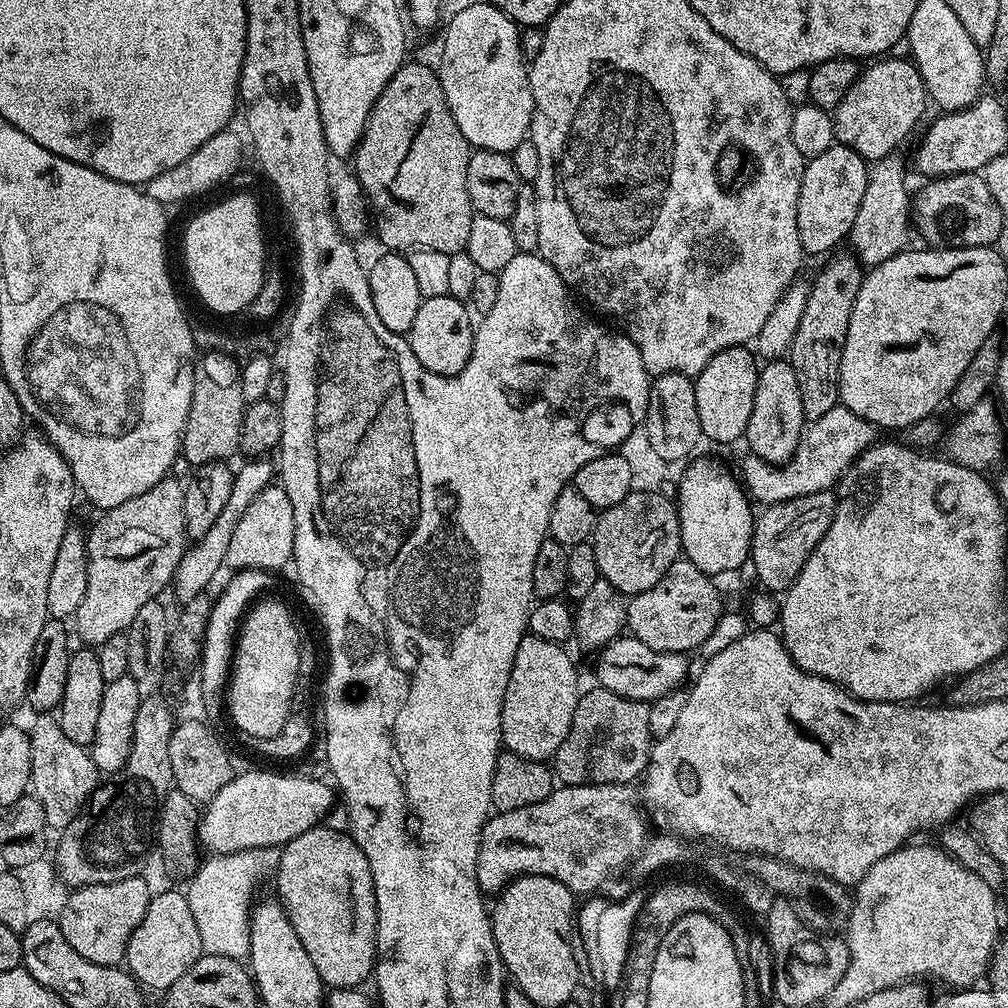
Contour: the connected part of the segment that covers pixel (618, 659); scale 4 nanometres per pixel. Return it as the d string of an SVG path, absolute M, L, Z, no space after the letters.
M624 634L610 641L607 646L599 649L597 656L600 657L596 660L595 683L622 698L651 702L662 698L668 692L677 691L681 687L680 683L689 679L687 655L650 650L646 642L631 634Z

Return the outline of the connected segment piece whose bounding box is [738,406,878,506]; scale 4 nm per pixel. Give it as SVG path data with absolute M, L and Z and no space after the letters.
M843 406L827 408L818 419L805 427L798 450L794 450L786 463L771 464L748 454L740 464L738 476L749 497L760 506L781 504L815 492L827 492L835 489L844 471L877 439L876 435L878 432L874 425L850 409Z

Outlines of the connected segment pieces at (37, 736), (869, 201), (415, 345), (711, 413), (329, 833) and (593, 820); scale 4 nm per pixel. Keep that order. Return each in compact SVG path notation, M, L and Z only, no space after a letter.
M44 714L37 720L40 721L30 728L30 788L38 802L42 802L42 810L46 810L49 829L63 830L75 816L84 811L84 806L98 783L98 773L91 751L83 744L70 742L59 719Z
M869 175L866 194L862 194L858 214L846 236L852 243L851 251L861 265L881 264L886 262L886 258L897 256L909 247L908 224L910 228L910 213L913 208L913 197L912 200L908 197L908 188L902 177Z
M450 295L421 299L418 314L414 314L414 322L406 333L408 345L414 350L414 358L418 358L426 370L439 376L459 374L466 362L470 362L476 341L471 315L473 313L465 301L455 300Z
M737 346L714 354L714 358L710 358L710 362L706 362L704 369L694 378L698 422L705 441L717 440L720 444L728 444L743 437L754 404L757 371L757 357L747 347Z
M324 827L306 830L306 834L298 834L298 838L279 849L274 864L275 895L290 918L290 926L294 926L294 934L306 946L306 954L310 954L321 982L329 989L359 989L376 967L376 895L370 862L366 862L366 854L362 854L347 831Z
M566 784L553 787L552 793L542 802L534 802L534 806L496 812L484 821L480 835L476 863L480 891L499 894L508 885L510 878L545 876L562 882L562 886L566 886L573 894L595 893L595 888L602 887L615 872L622 871L624 867L627 869L645 850L650 824L637 793L635 796L632 790L627 784Z

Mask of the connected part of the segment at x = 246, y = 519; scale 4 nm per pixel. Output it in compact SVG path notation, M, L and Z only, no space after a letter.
M279 486L263 488L258 498L254 498L254 502L246 506L246 514L238 518L238 526L234 526L230 547L226 550L225 565L232 570L247 568L277 570L276 568L291 561L294 536L294 506L290 498L286 498L286 490Z

